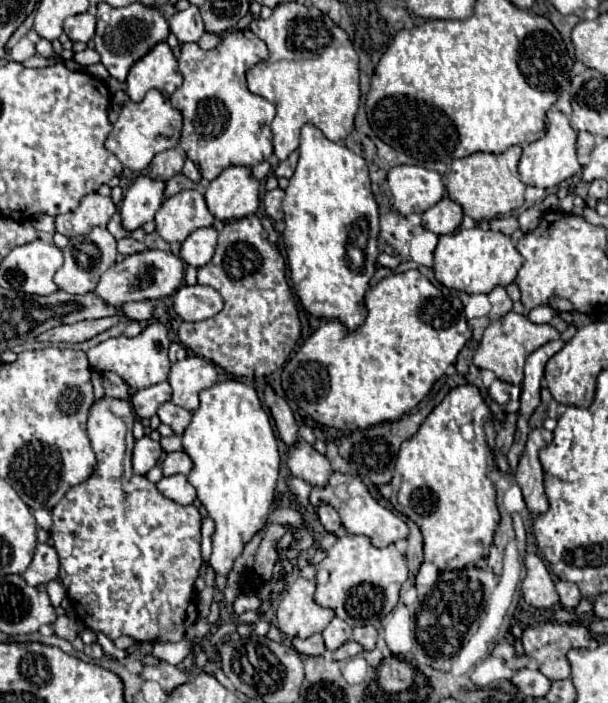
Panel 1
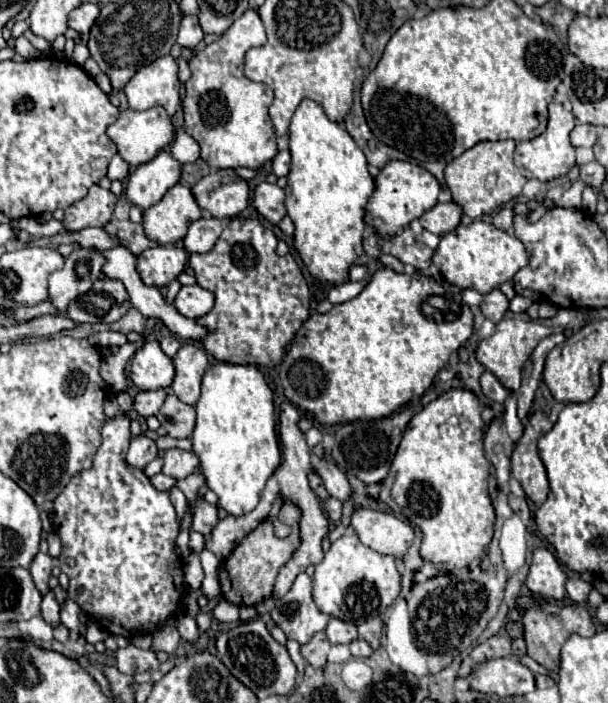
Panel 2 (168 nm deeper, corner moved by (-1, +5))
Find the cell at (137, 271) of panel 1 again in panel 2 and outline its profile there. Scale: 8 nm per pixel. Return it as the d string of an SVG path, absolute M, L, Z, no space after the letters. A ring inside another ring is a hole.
M159 245L143 251L137 257L137 269L145 285L167 287L183 273L187 265L187 251L179 245Z

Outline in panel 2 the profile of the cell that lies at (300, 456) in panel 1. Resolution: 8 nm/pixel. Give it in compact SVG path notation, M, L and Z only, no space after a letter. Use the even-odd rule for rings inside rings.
M319 459L319 461L315 461L315 471L319 471L319 475L323 479L323 485L325 485L325 489L329 491L331 497L335 497L339 501L345 501L353 495L353 489L349 485L347 475L341 469L337 469L335 463Z

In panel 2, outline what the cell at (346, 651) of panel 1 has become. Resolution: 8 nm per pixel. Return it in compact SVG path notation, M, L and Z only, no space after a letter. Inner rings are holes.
M363 639L353 641L349 647L351 647L353 657L371 657L371 655L373 655L373 649L371 649L371 647L367 645L367 641L363 641Z

